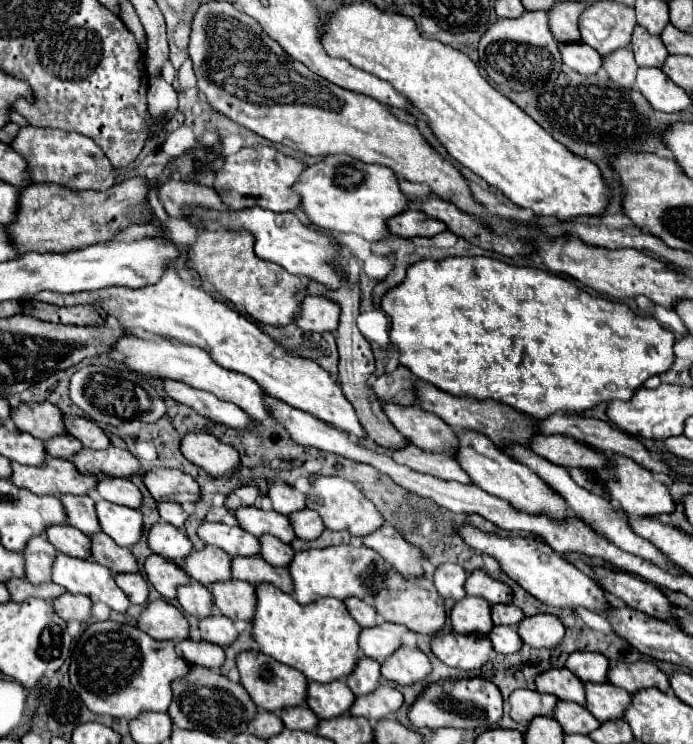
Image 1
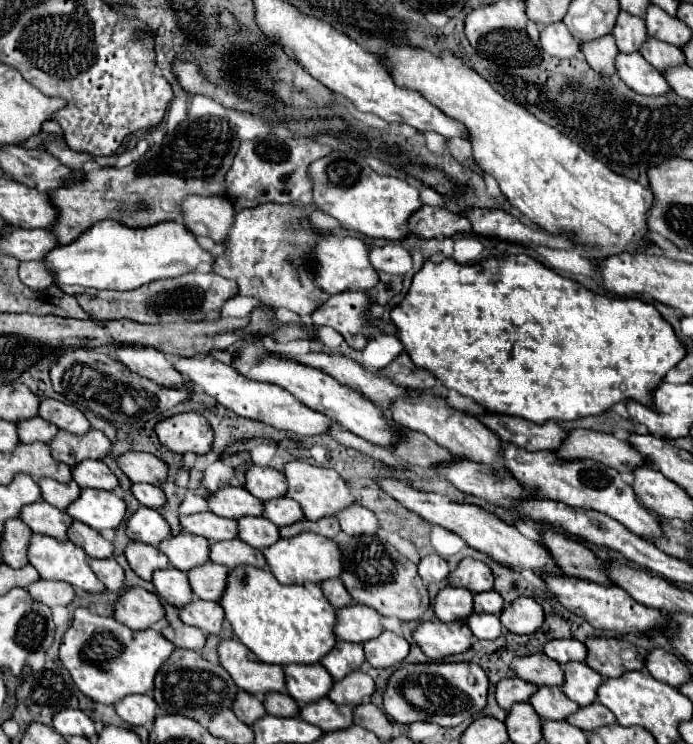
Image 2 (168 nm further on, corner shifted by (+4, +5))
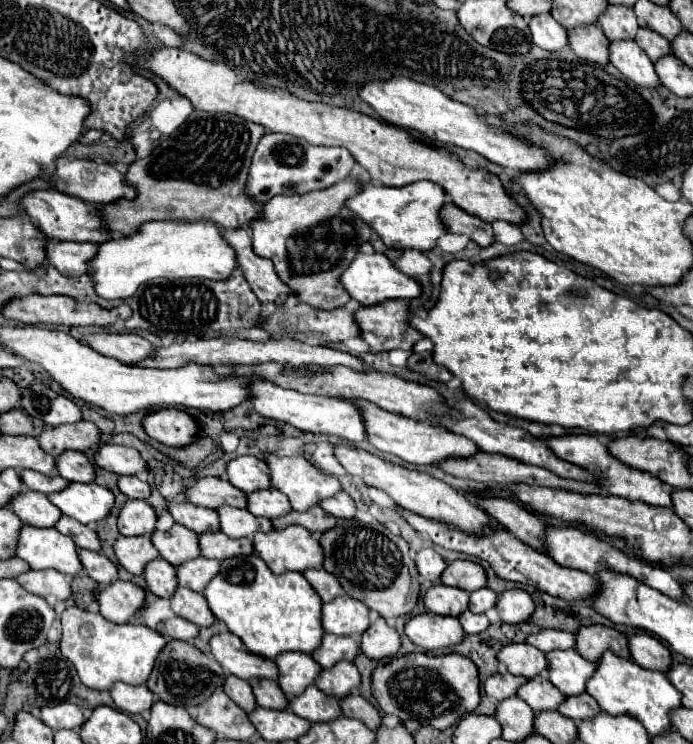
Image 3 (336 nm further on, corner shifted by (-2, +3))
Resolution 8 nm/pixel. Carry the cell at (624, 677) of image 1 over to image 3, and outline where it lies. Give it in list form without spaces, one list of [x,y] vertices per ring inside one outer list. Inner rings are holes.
[[[605,625],[579,627],[575,633],[575,651],[591,663],[597,663],[603,651],[613,651],[619,657],[629,657],[627,637]]]

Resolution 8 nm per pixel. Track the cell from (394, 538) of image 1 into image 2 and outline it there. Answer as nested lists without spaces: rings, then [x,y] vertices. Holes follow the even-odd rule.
[[[357,505],[353,507],[353,511],[341,511],[341,515],[337,515],[343,533],[347,533],[349,537],[359,537],[359,535],[375,535],[379,531],[379,519],[373,511]]]

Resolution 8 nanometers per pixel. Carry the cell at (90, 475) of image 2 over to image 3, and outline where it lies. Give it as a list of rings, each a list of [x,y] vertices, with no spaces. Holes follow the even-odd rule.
[[[63,451],[55,459],[55,467],[59,475],[67,481],[77,481],[77,483],[91,483],[95,481],[95,467],[89,463],[89,459],[79,453],[79,451]]]

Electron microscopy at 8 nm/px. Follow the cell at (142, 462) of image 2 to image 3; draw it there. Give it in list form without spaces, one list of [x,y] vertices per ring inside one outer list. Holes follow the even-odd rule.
[[[113,443],[101,445],[95,451],[95,465],[115,475],[137,475],[147,469],[147,463],[141,459],[137,449]]]

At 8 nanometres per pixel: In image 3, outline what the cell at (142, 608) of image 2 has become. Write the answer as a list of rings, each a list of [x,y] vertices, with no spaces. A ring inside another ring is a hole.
[[[113,581],[107,587],[97,587],[93,591],[95,601],[99,603],[99,611],[107,621],[127,623],[135,619],[135,613],[143,607],[145,591],[133,583]]]

